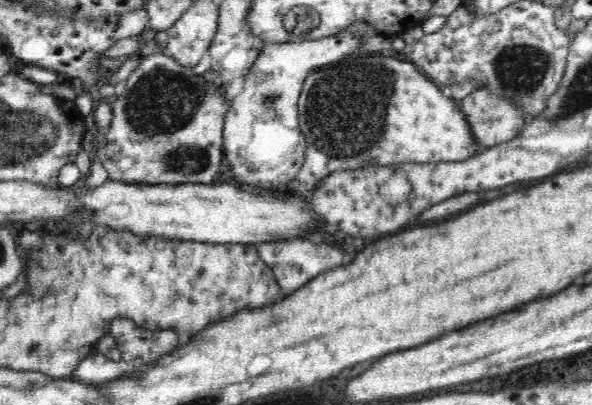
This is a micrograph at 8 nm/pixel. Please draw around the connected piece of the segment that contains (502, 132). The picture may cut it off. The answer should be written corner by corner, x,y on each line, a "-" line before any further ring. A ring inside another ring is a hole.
487,88
474,90
462,101
463,113
481,150
516,138
527,124
522,111

